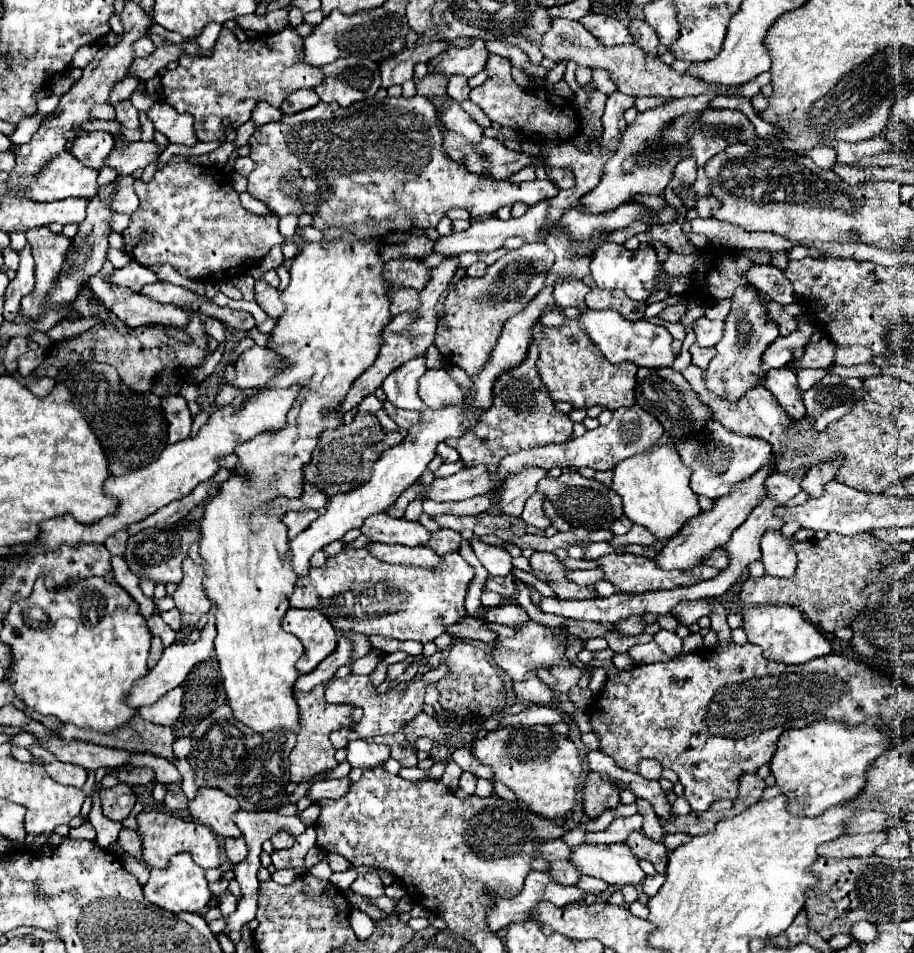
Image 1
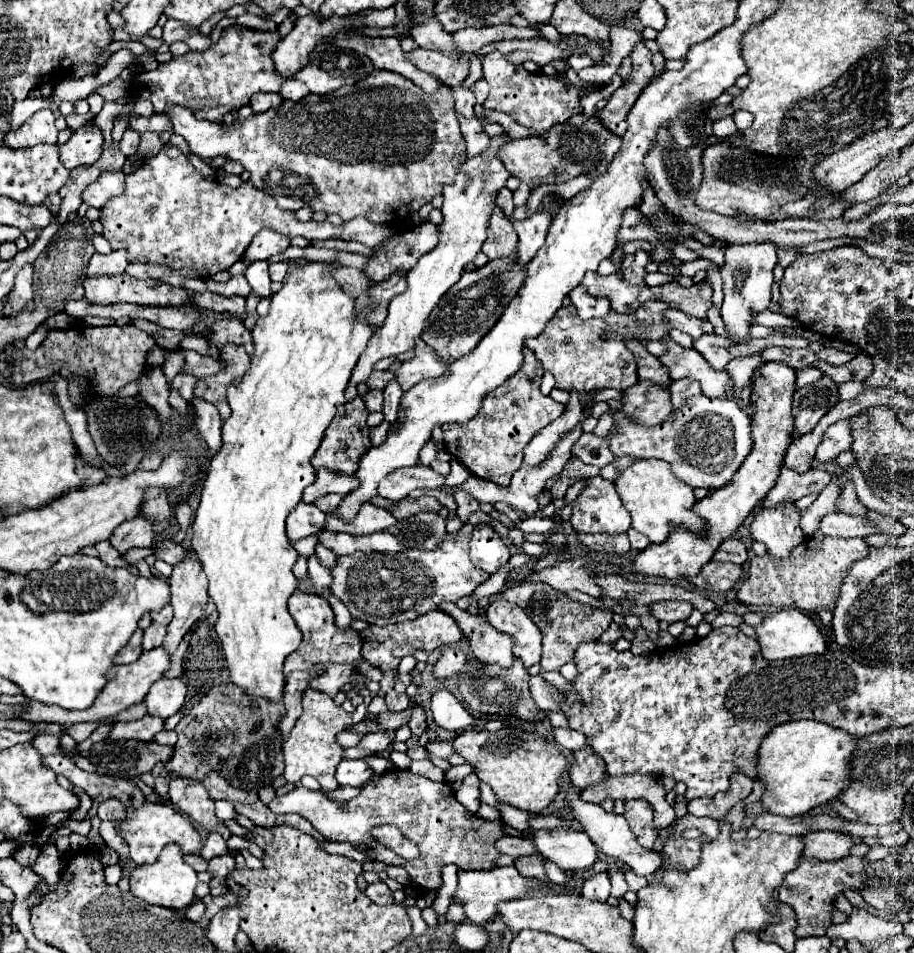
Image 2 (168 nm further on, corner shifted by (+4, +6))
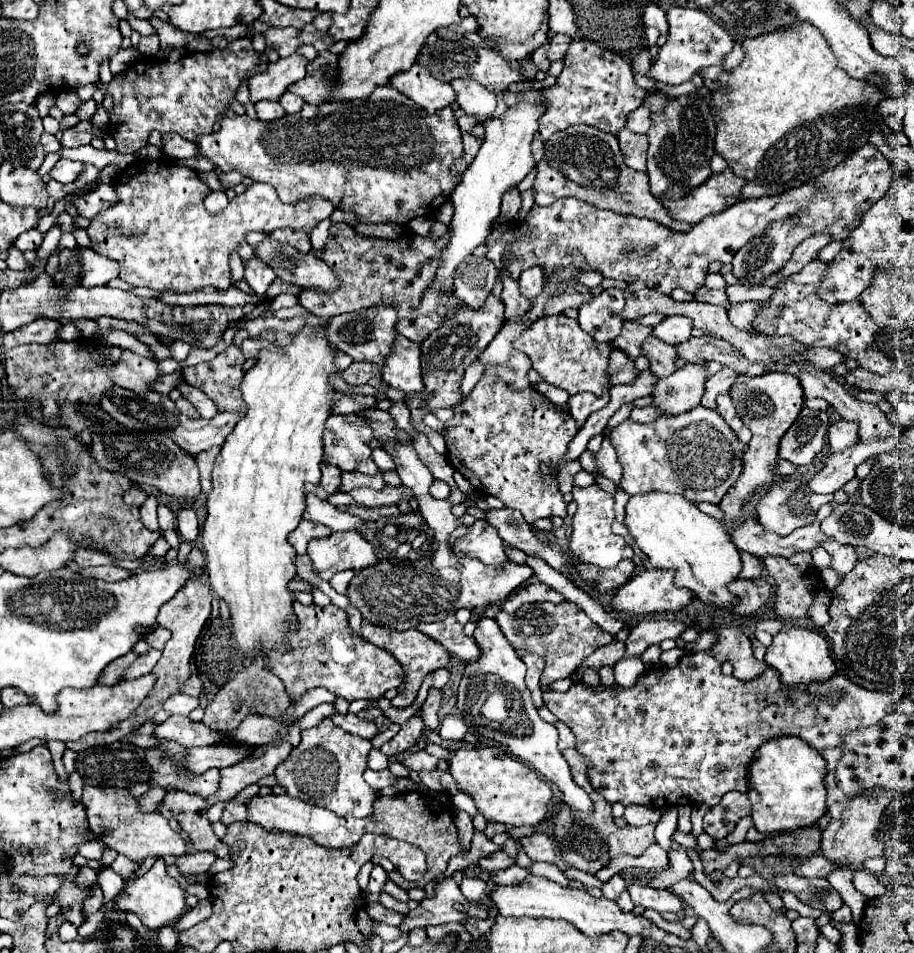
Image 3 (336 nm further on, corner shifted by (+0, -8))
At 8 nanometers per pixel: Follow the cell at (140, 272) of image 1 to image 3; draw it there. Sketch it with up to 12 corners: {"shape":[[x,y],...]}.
{"shape":[[79,249],[81,285],[107,285],[119,275],[119,263]]}

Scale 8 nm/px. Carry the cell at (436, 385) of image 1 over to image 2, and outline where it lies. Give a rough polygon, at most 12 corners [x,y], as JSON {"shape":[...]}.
{"shape":[[415,341],[415,357],[395,377],[403,391],[447,373],[431,347]]}

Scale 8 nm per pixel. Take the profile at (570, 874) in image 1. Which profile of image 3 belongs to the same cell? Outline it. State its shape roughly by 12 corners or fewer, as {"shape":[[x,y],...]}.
{"shape":[[511,865],[503,871],[493,871],[495,885],[515,885],[527,877],[527,869]]}

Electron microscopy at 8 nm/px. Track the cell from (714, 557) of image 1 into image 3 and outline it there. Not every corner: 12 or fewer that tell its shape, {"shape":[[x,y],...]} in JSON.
{"shape":[[741,553],[739,579],[757,579],[765,569],[751,553]]}

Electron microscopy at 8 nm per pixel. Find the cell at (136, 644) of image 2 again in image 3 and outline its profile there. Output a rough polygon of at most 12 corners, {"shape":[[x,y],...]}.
{"shape":[[133,651],[101,671],[97,683],[113,685],[135,659]]}

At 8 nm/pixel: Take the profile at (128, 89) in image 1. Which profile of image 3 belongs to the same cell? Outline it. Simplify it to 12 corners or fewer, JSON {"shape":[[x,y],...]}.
{"shape":[[80,121],[63,131],[63,147],[76,148],[90,144],[90,121]]}

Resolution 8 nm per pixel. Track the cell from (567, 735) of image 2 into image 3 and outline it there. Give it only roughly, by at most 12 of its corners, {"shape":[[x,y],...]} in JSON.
{"shape":[[557,721],[559,749],[575,745],[575,735],[565,723]]}

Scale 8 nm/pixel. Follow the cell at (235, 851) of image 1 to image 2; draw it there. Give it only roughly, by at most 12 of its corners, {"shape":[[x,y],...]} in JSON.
{"shape":[[209,833],[201,857],[227,855],[225,839],[219,833]]}

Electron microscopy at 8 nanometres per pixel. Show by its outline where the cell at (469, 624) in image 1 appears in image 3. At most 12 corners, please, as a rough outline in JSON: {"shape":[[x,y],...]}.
{"shape":[[373,623],[361,635],[405,669],[393,707],[409,707],[427,673],[449,665],[449,651],[417,629]]}

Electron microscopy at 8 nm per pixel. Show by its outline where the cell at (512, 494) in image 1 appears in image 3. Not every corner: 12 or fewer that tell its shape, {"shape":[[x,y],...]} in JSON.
{"shape":[[577,393],[569,397],[571,415],[581,427],[587,417],[609,403],[603,395]]}

